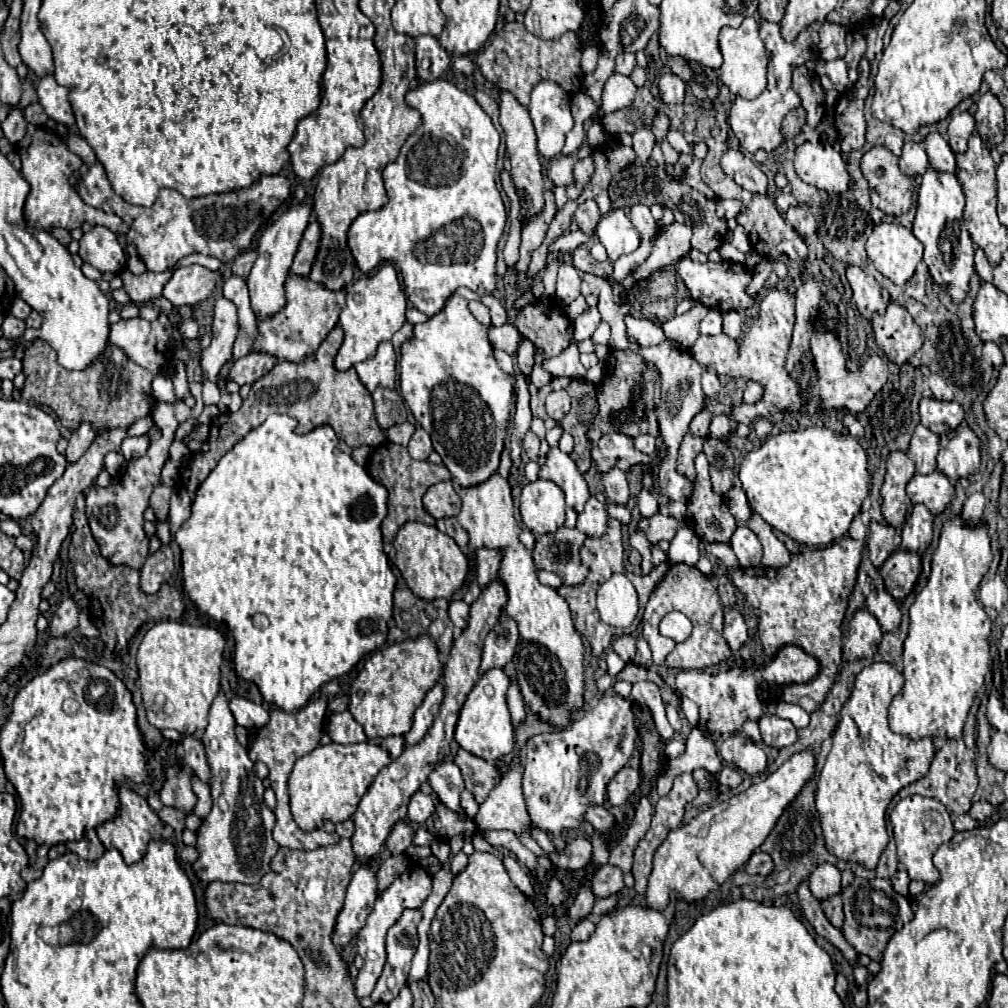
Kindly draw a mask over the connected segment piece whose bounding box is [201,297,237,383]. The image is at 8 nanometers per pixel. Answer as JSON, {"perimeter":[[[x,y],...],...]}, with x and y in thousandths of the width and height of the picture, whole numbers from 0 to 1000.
{"perimeter":[[[217,295],[213,301],[213,316],[211,316],[211,338],[207,346],[201,348],[199,366],[203,372],[215,380],[217,366],[229,356],[231,338],[235,334],[235,305],[223,295]]]}

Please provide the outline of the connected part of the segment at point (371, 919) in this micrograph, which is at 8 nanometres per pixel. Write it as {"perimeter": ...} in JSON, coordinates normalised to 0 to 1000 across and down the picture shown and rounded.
{"perimeter":[[[408,858],[398,870],[394,870],[376,890],[370,904],[364,910],[364,918],[354,928],[354,945],[360,949],[360,961],[356,961],[352,973],[352,985],[356,991],[368,986],[378,963],[382,957],[382,926],[384,922],[398,910],[400,902],[416,902],[418,896],[426,890],[428,884],[428,868],[418,858]]]}

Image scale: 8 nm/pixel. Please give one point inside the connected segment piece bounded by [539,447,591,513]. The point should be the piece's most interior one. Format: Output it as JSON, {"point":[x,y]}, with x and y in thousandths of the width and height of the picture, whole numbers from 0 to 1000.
{"point":[556,465]}

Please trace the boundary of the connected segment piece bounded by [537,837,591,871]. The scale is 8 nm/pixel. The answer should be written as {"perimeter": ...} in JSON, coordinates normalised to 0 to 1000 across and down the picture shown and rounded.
{"perimeter":[[[572,830],[570,834],[563,836],[563,840],[559,842],[559,846],[555,846],[555,848],[545,848],[541,844],[537,844],[533,848],[547,850],[547,854],[551,856],[551,860],[572,864],[572,862],[578,862],[586,854],[586,836],[582,832],[578,832],[578,830]]]}

